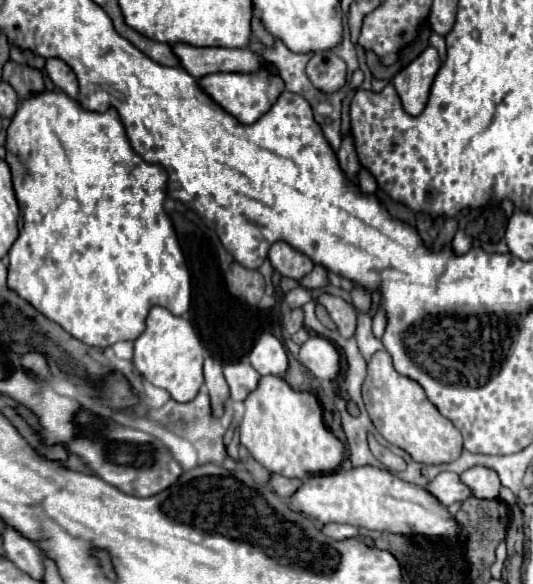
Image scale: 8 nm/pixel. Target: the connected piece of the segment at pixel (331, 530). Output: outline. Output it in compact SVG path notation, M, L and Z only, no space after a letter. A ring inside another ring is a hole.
M326 523L322 527L322 533L328 535L330 539L350 539L350 537L358 537L358 527L354 525L340 525L340 523Z

